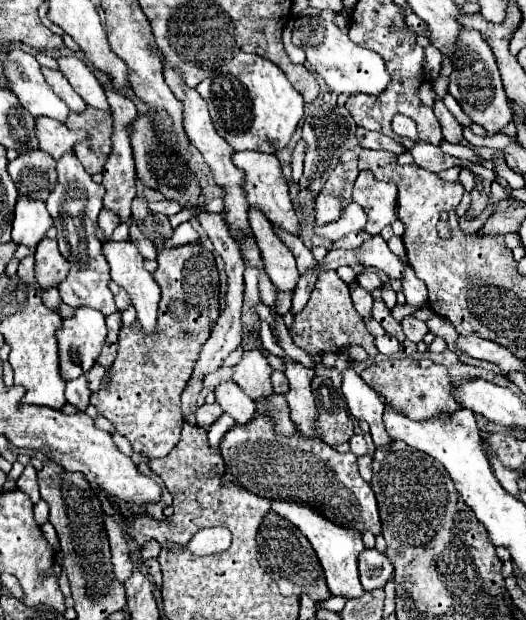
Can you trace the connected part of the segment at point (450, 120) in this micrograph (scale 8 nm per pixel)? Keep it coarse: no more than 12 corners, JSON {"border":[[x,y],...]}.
{"border":[[440,97],[434,99],[434,113],[442,125],[442,135],[458,143],[462,127],[446,109]]}

